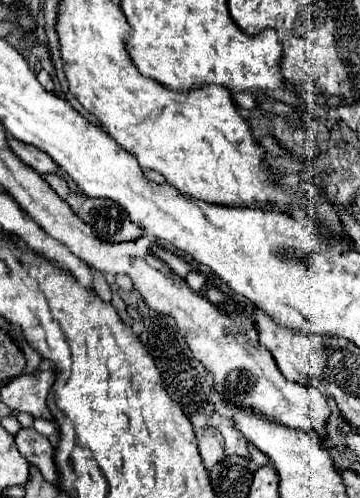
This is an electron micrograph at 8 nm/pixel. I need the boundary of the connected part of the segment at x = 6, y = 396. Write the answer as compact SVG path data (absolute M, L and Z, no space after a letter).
M39 368L33 374L13 378L1 388L1 400L15 412L27 412L35 418L53 420L47 406L47 392L55 382L55 370Z

